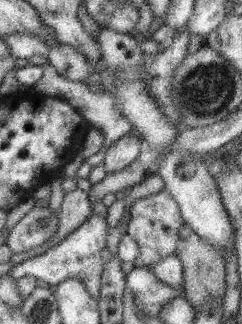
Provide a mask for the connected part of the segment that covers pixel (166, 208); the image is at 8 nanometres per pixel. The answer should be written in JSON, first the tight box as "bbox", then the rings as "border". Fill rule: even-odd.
{"bbox":[125,189,183,271],"border":[[[162,189],[160,192],[144,194],[143,198],[136,199],[129,210],[130,217],[125,227],[125,234],[132,237],[138,249],[133,258],[133,266],[152,271],[157,262],[175,254],[178,233],[183,225],[178,203],[170,192]]]}

